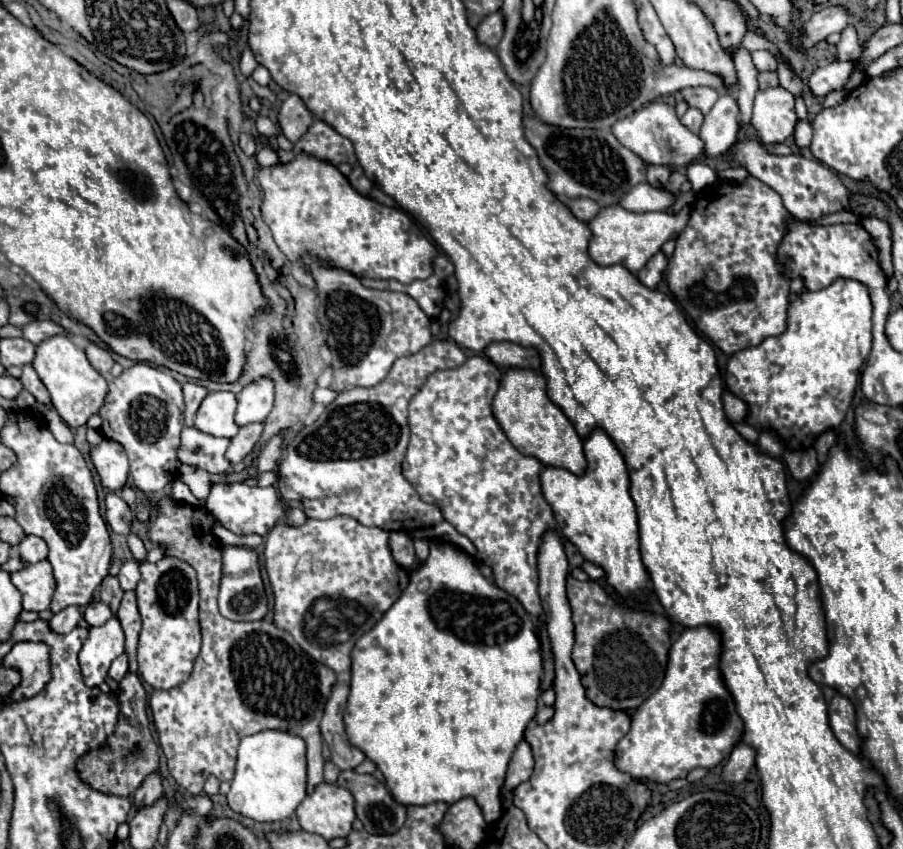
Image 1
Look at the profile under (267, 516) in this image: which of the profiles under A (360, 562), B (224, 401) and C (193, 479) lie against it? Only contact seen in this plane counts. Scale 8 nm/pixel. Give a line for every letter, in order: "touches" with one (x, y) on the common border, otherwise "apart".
A: touches (286, 525)
B: apart
C: touches (209, 491)

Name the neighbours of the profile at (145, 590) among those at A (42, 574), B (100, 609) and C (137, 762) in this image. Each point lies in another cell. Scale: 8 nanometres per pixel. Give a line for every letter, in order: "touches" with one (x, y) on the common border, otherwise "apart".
A: apart
B: apart
C: touches (140, 679)

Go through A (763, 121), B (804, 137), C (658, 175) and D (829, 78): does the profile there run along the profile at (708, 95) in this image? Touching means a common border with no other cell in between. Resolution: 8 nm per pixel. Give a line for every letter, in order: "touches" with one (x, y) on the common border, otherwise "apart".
A: apart
B: apart
C: apart
D: apart

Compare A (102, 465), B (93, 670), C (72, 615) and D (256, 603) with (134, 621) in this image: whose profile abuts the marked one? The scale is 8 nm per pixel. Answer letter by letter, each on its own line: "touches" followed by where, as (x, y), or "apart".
A: apart
B: touches (123, 633)
C: apart
D: apart

